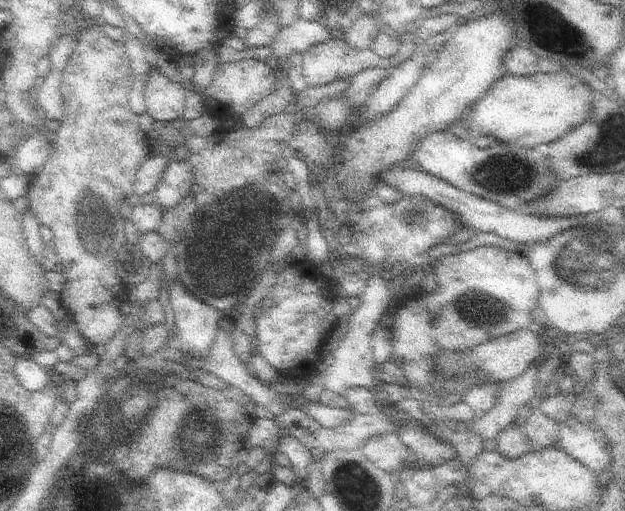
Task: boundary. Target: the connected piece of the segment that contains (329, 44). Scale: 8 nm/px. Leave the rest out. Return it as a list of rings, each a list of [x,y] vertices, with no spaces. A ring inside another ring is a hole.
[[[343,35],[333,37],[331,41],[325,41],[321,45],[313,45],[309,47],[305,53],[301,53],[303,57],[303,77],[307,87],[313,85],[335,85],[335,81],[351,81],[355,75],[359,75],[365,69],[389,69],[395,61],[393,59],[381,59],[373,49],[369,51],[355,51],[345,39]]]

